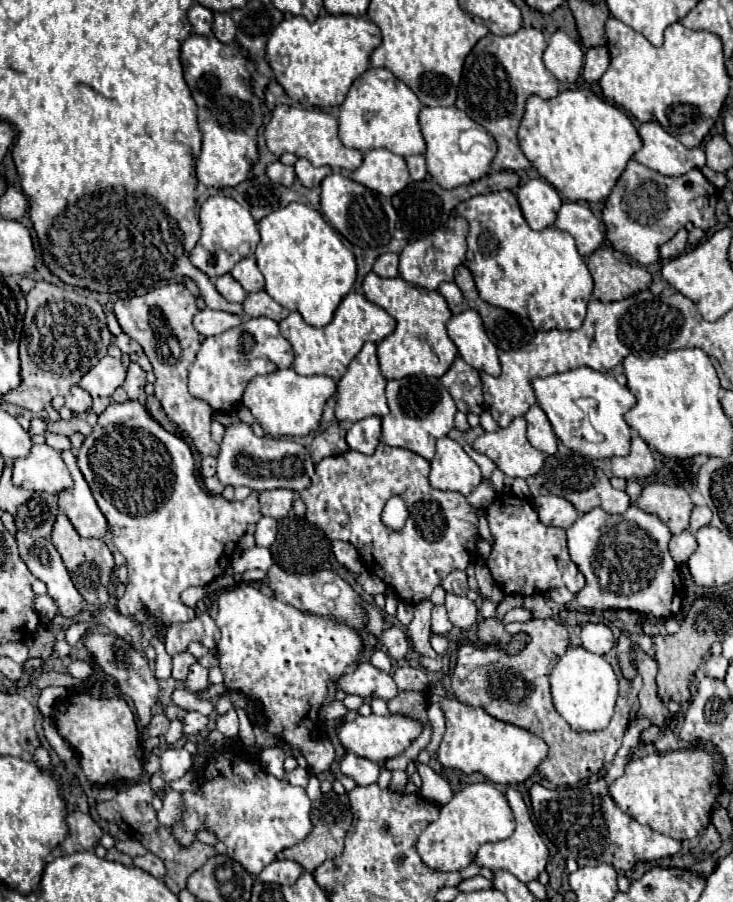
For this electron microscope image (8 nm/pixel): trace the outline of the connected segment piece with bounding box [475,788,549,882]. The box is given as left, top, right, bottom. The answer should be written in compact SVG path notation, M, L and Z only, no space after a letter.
M507 788L505 792L505 798L515 814L515 832L505 838L505 840L499 840L499 842L487 842L479 848L477 856L475 856L475 862L479 866L487 866L489 870L507 870L511 872L513 876L517 876L521 882L529 882L529 880L535 880L539 876L539 872L545 870L545 864L547 864L547 858L549 858L549 850L545 846L545 842L541 840L539 832L535 830L533 822L531 822L531 816L529 816L529 810L521 798L521 794L515 790L515 788Z

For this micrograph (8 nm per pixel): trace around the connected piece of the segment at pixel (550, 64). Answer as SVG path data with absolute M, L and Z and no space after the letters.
M557 30L543 54L545 68L563 84L573 84L583 68L583 50L563 30Z

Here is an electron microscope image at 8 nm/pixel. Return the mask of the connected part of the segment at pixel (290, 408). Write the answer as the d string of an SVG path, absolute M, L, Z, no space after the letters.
M293 368L257 376L249 382L243 404L269 436L307 436L321 424L325 402L335 394L337 386L329 376L301 376Z

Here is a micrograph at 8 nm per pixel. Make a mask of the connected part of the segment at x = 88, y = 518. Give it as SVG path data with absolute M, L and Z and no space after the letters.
M67 450L67 452L61 452L61 456L71 472L73 488L63 490L59 494L59 506L63 508L63 512L67 514L67 518L71 520L71 524L83 538L103 538L105 532L109 530L109 526L107 526L107 520L101 514L83 474L77 468L75 454Z

